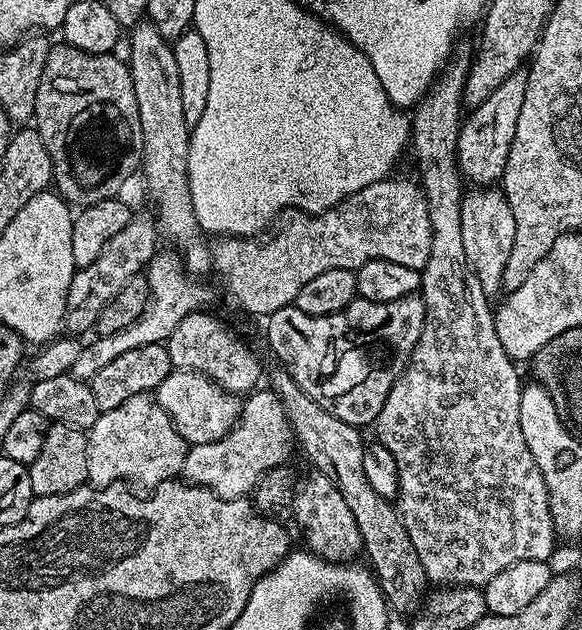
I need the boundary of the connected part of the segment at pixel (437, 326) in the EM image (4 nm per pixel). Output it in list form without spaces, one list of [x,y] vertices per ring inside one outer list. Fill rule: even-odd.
[[[455,48],[450,60],[444,66],[444,71],[434,78],[434,84],[412,109],[412,149],[414,145],[414,157],[418,160],[418,173],[422,176],[420,188],[423,195],[426,196],[428,219],[432,223],[432,247],[428,251],[428,263],[420,271],[422,274],[420,296],[426,308],[426,314],[424,315],[424,327],[420,331],[420,339],[412,351],[410,362],[406,364],[406,370],[398,376],[396,383],[388,391],[388,399],[384,399],[384,407],[380,407],[380,415],[374,420],[372,426],[373,432],[378,432],[377,444],[382,445],[390,452],[398,472],[398,496],[396,498],[398,516],[401,517],[404,527],[408,531],[408,539],[412,539],[412,547],[416,547],[416,555],[420,555],[420,563],[424,563],[427,582],[438,587],[460,585],[485,587],[496,575],[500,575],[500,571],[504,571],[504,567],[512,567],[512,563],[521,561],[549,562],[550,556],[554,553],[554,541],[556,542],[552,511],[548,503],[548,487],[544,483],[544,475],[540,475],[540,467],[536,467],[536,459],[532,459],[532,451],[528,451],[528,443],[524,443],[524,431],[520,431],[520,395],[524,381],[523,378],[518,378],[519,366],[510,360],[504,347],[500,347],[500,339],[494,330],[494,313],[492,309],[489,309],[487,295],[483,292],[476,275],[470,270],[470,265],[466,261],[464,235],[460,235],[460,211],[462,210],[464,188],[462,189],[463,182],[458,171],[459,158],[454,157],[454,153],[456,154],[458,149],[458,130],[464,117],[462,88],[466,82],[466,73],[470,70],[471,60],[471,50]]]

